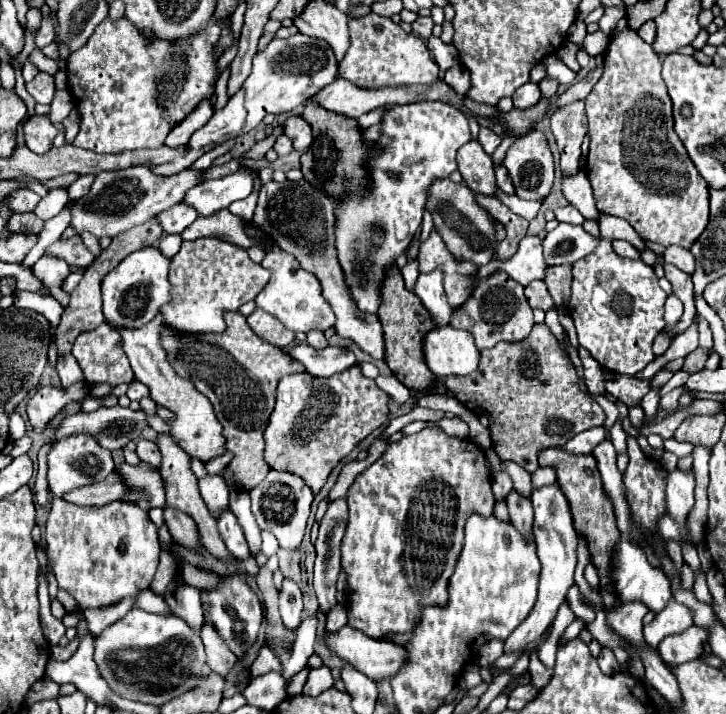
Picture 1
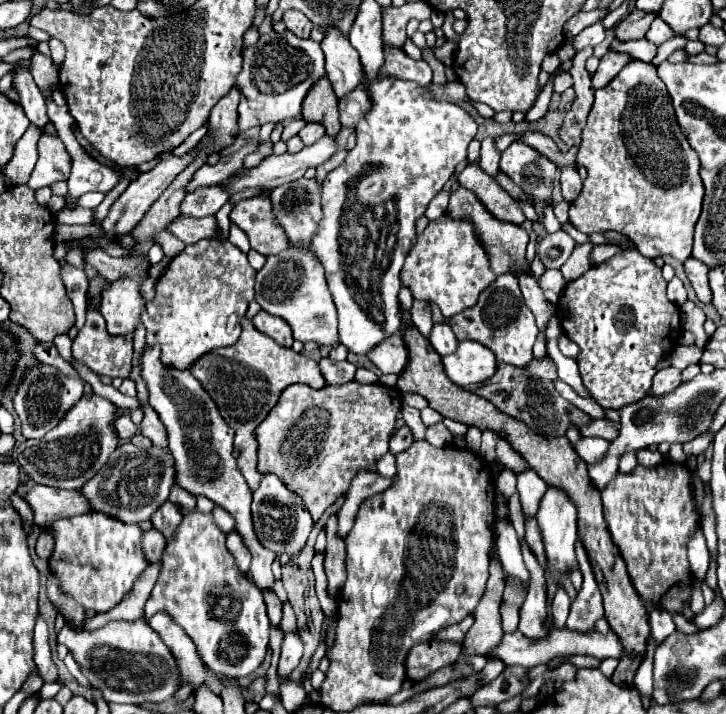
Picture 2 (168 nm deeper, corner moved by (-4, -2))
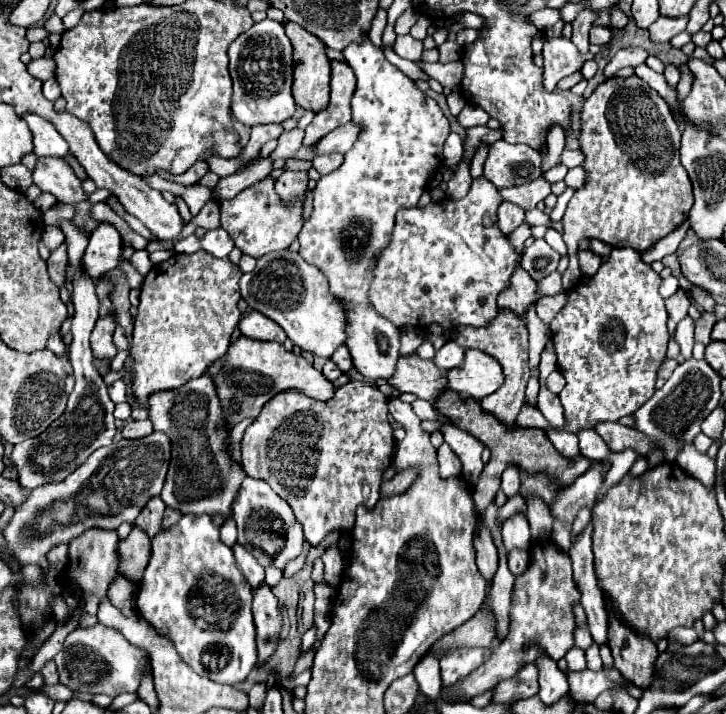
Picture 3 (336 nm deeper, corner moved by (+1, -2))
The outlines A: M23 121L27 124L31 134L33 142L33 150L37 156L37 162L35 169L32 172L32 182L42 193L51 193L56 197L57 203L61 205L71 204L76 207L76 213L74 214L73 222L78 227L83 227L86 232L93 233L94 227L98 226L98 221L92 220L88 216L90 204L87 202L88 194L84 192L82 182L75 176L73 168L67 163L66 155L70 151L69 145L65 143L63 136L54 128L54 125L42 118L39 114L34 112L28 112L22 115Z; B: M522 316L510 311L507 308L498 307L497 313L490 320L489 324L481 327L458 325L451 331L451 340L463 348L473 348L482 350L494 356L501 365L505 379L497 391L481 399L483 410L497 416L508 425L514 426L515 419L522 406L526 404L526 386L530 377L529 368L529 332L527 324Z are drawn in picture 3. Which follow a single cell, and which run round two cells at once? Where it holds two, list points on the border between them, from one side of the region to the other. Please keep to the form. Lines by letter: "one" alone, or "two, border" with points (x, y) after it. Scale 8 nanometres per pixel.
A: two, border (37, 157), (40, 155), (57, 155), (65, 159)
B: one

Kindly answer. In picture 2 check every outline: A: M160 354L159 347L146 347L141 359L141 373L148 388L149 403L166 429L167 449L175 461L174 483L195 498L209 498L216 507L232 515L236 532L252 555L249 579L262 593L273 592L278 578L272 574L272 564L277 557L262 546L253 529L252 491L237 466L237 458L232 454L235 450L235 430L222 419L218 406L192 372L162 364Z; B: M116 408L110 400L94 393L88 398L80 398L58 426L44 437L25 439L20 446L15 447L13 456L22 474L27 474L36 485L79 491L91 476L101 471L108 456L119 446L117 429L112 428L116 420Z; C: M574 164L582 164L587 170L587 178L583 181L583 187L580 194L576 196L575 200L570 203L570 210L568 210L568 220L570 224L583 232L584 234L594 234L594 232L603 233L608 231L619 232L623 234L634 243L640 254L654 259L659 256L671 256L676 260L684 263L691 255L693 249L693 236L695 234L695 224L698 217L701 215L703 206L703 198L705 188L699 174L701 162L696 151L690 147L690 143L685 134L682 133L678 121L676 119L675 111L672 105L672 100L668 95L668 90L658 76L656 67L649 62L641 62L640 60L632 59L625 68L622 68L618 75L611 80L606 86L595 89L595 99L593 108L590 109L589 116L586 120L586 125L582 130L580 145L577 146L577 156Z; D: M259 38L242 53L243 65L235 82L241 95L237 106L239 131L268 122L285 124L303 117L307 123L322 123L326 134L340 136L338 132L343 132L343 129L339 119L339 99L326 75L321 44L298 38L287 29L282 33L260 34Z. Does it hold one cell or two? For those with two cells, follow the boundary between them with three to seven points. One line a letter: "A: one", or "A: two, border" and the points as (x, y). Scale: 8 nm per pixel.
A: one
B: one
C: one
D: two, border (325, 75), (305, 94), (301, 101), (301, 116)

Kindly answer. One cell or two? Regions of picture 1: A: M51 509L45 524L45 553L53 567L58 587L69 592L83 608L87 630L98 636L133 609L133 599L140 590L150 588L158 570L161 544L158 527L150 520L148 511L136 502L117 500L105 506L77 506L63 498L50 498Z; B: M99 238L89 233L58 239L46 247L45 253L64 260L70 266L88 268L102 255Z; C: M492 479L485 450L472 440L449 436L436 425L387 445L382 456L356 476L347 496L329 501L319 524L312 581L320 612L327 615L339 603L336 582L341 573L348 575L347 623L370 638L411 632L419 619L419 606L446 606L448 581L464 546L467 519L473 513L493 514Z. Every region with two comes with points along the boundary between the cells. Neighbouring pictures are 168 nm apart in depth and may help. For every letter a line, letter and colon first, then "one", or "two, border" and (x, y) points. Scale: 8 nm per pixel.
A: two, border (133, 598), (128, 596), (102, 608), (85, 607), (83, 609)
B: two, border (80, 235), (81, 241), (95, 258)
C: two, border (345, 497), (348, 514), (343, 538), (340, 543), (340, 560), (343, 572)

